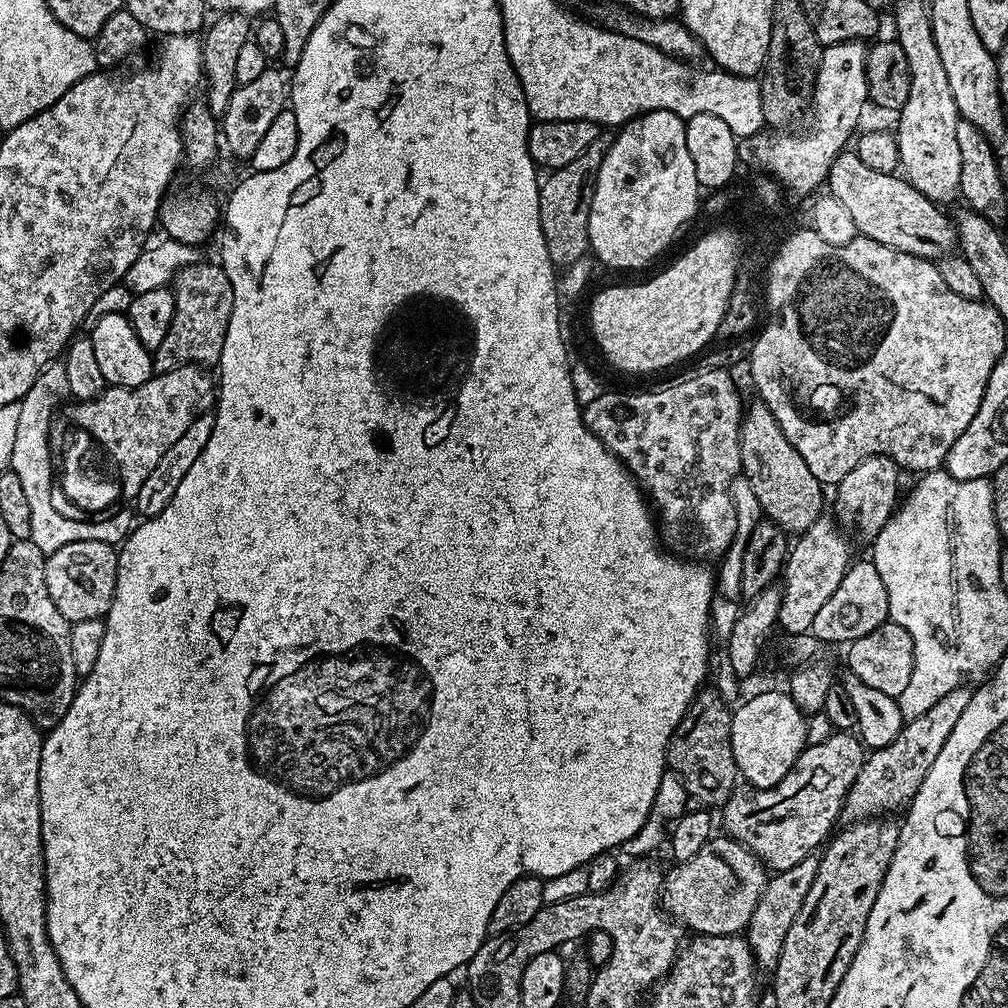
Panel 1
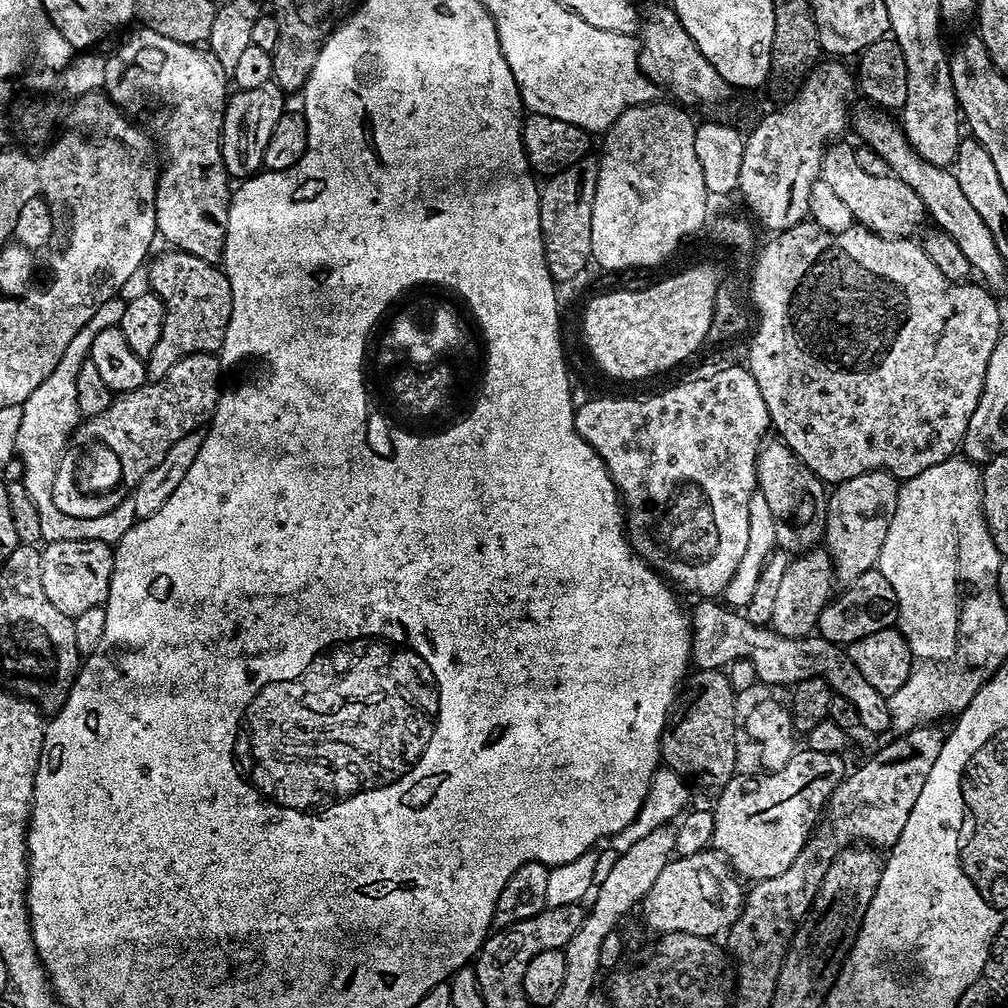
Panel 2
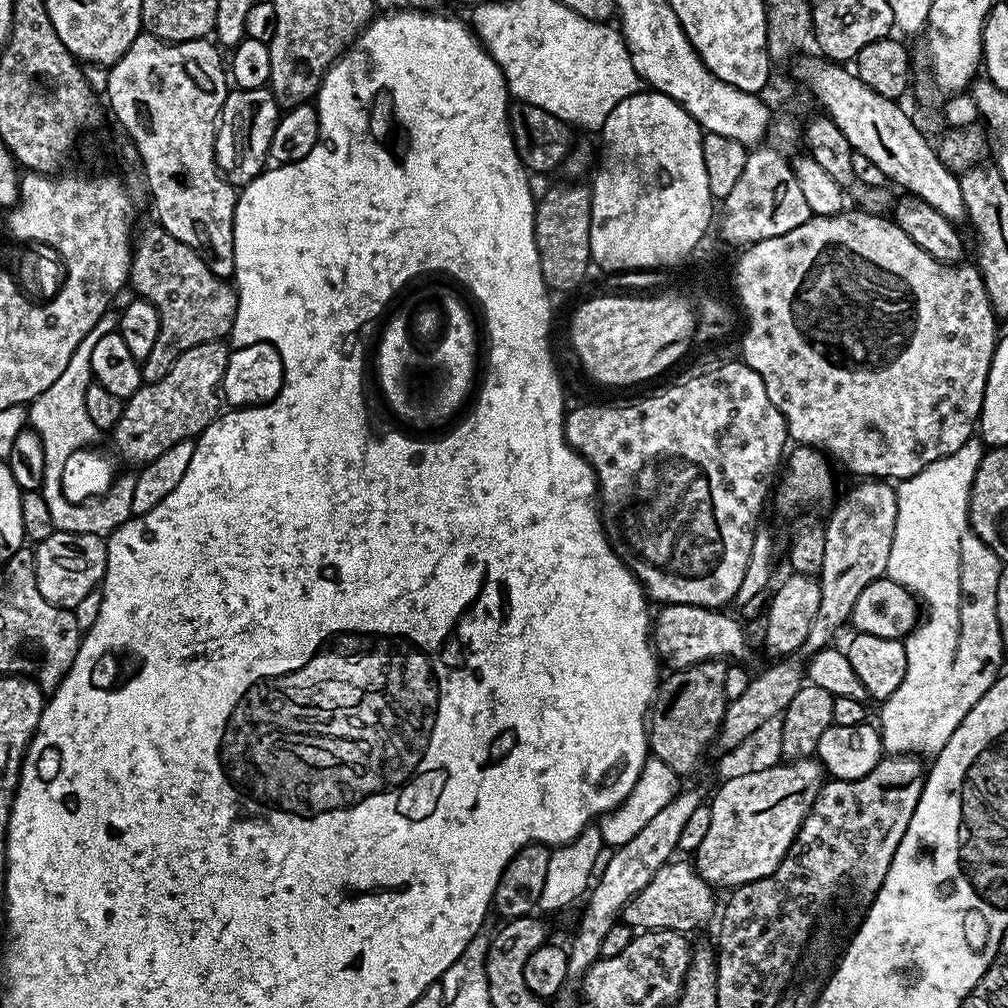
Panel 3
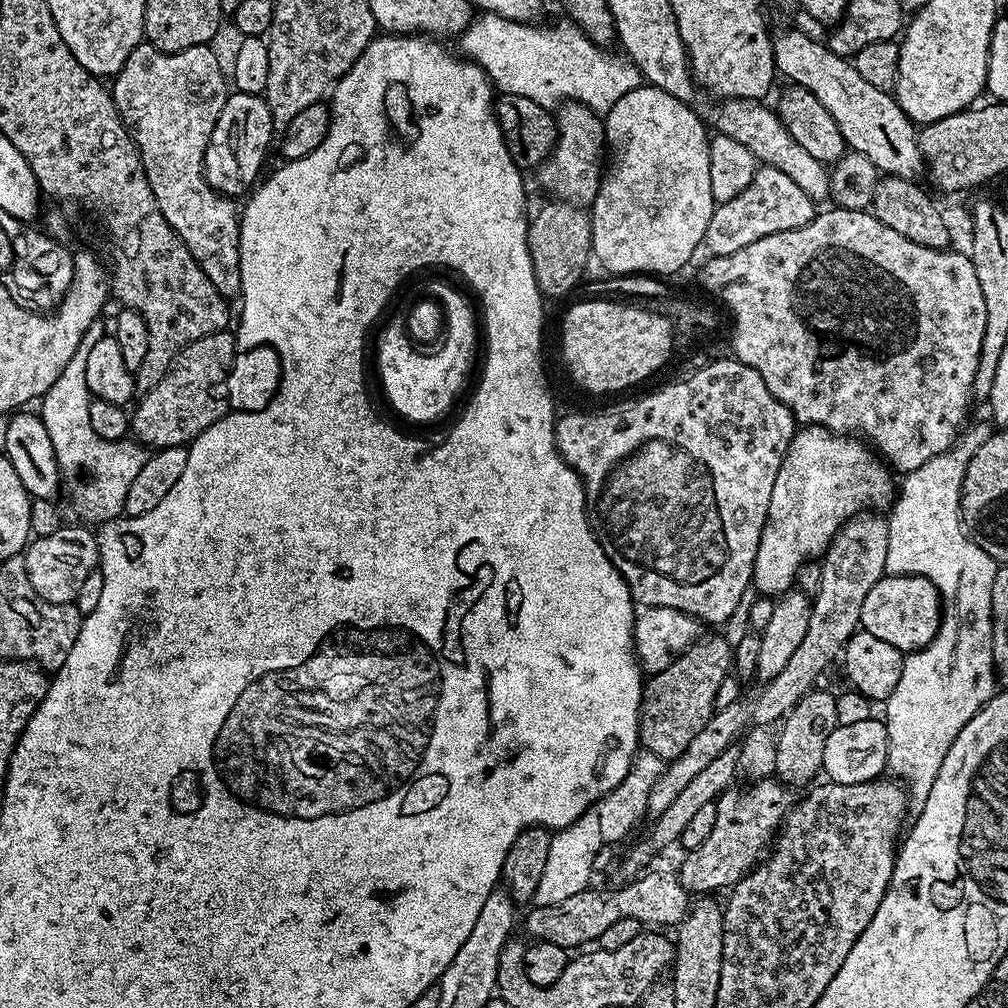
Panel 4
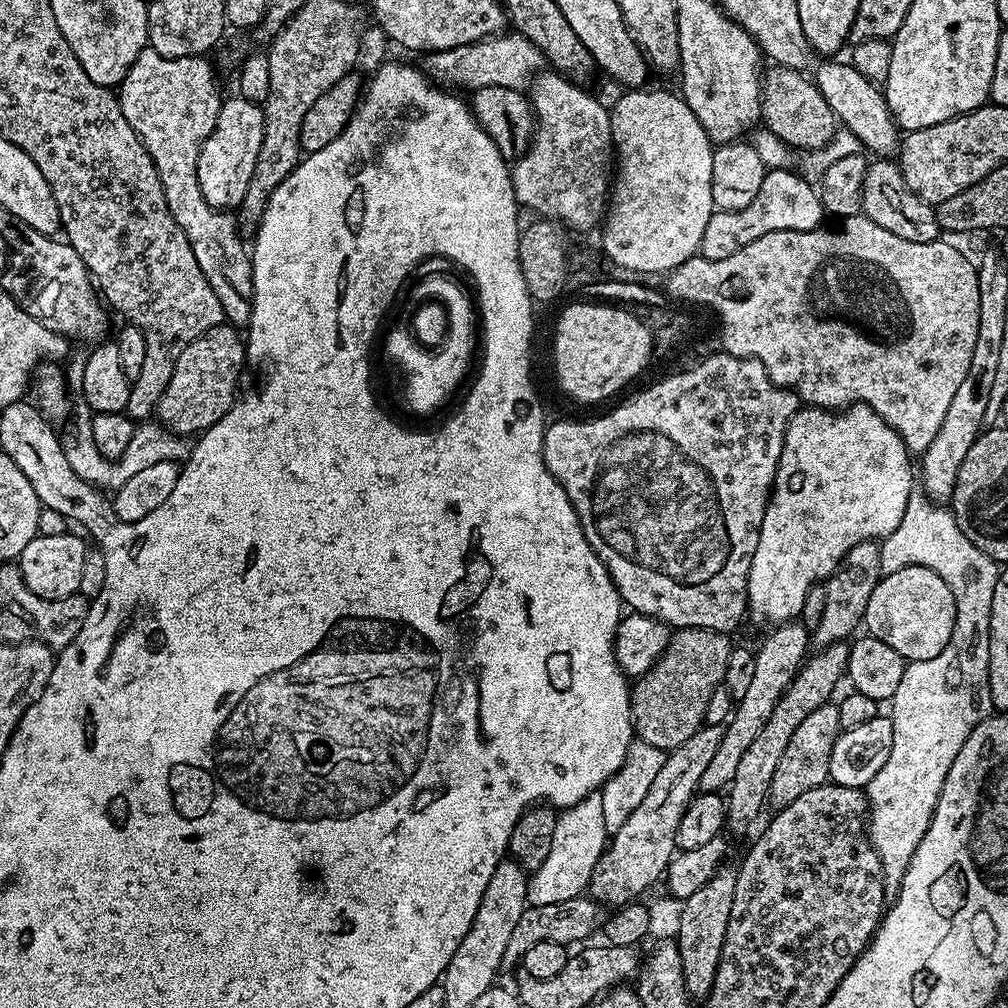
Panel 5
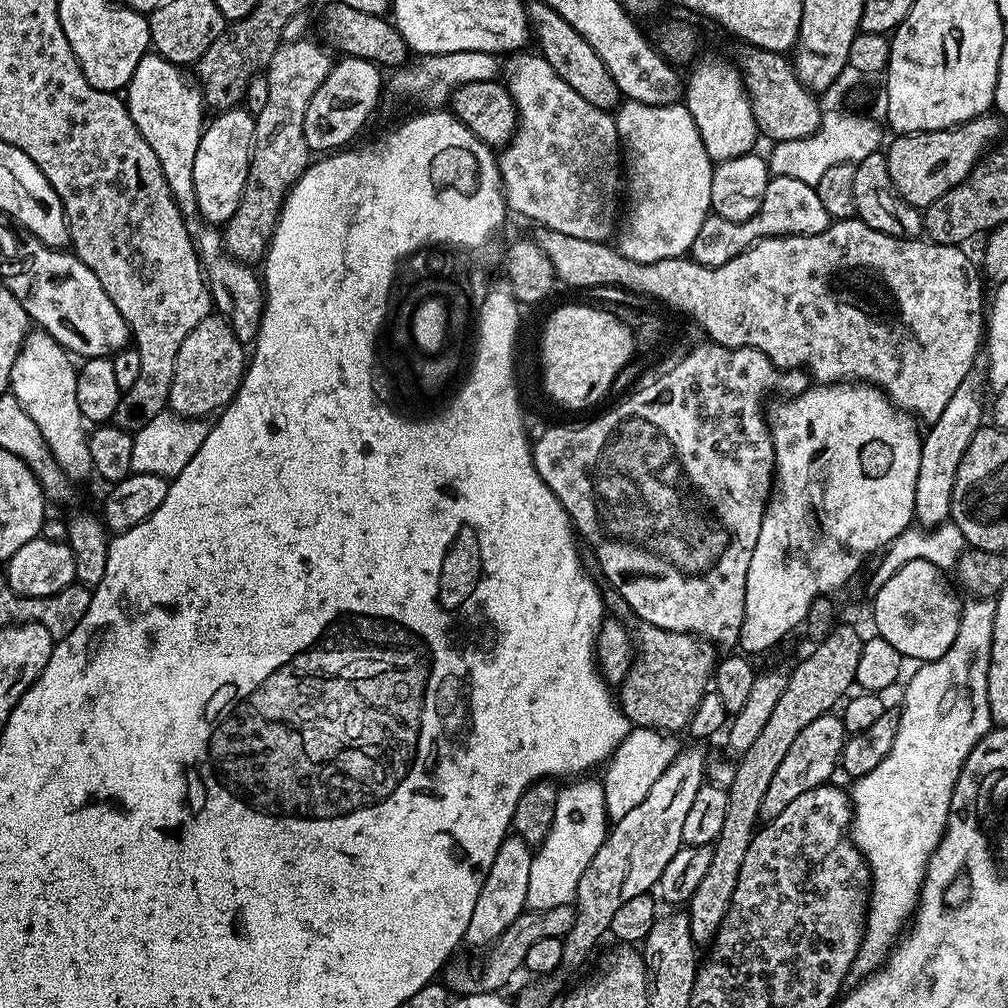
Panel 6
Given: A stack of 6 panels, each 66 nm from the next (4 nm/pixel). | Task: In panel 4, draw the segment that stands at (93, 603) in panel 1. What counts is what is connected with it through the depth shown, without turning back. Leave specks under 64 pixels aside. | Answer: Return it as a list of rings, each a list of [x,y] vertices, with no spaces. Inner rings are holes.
[[[61,526],[54,534],[35,537],[23,553],[24,565],[37,597],[55,604],[70,604],[75,601],[82,582],[97,571],[100,551],[96,545],[96,532],[88,526],[68,528]]]

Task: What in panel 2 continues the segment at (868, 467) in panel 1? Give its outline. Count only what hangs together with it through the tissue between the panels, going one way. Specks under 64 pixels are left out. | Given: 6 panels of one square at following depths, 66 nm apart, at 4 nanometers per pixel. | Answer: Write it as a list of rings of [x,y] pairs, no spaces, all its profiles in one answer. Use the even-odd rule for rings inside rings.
[[[889,472],[858,474],[846,482],[835,485],[828,498],[828,517],[823,547],[832,557],[834,576],[841,585],[849,586],[862,574],[875,569],[880,562],[882,542],[894,518],[901,481]]]

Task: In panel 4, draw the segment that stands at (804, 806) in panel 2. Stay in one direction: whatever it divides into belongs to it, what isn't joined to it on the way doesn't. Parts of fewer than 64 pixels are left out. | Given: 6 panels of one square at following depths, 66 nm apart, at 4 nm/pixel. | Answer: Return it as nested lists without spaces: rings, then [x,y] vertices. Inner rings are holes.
[[[760,778],[752,783],[745,792],[729,790],[721,794],[714,830],[710,830],[702,846],[687,849],[688,857],[678,867],[678,875],[689,894],[716,894],[719,888],[731,889],[769,851],[774,833],[793,807],[793,789],[776,778]]]

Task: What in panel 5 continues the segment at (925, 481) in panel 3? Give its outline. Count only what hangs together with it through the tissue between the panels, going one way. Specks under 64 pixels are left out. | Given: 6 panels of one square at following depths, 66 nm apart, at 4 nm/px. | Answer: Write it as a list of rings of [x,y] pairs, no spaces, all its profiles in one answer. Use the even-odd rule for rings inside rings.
[[[914,494],[906,502],[906,514],[902,514],[902,522],[898,526],[898,530],[894,530],[886,537],[883,537],[882,547],[880,550],[880,566],[885,573],[897,571],[899,568],[908,567],[911,564],[921,564],[924,567],[929,567],[934,570],[935,574],[941,576],[942,581],[950,586],[953,591],[954,598],[957,602],[957,618],[954,622],[953,634],[950,635],[950,640],[946,644],[946,648],[942,650],[936,658],[929,661],[914,661],[905,667],[902,674],[902,682],[898,682],[898,693],[904,696],[904,700],[896,698],[891,701],[890,717],[894,728],[893,749],[890,751],[890,758],[886,759],[886,764],[882,766],[882,770],[874,775],[874,778],[866,787],[866,795],[868,798],[868,822],[866,831],[869,840],[871,840],[874,850],[878,854],[878,858],[884,867],[884,891],[888,894],[894,894],[900,889],[902,878],[906,874],[906,870],[910,866],[910,858],[914,854],[914,850],[918,850],[918,842],[922,842],[922,838],[926,834],[926,830],[932,821],[934,810],[938,806],[938,798],[942,794],[942,786],[946,782],[946,774],[950,774],[950,766],[954,766],[954,758],[958,758],[958,750],[962,750],[962,746],[966,742],[966,738],[970,738],[970,734],[977,728],[983,720],[993,711],[992,695],[990,694],[990,686],[988,685],[988,667],[990,666],[990,602],[994,594],[994,586],[998,582],[1002,568],[995,560],[991,560],[982,550],[978,550],[978,546],[974,546],[974,542],[970,542],[970,538],[966,538],[966,534],[962,534],[962,530],[956,525],[956,517],[952,515],[947,507],[941,506],[928,499],[923,494]]]

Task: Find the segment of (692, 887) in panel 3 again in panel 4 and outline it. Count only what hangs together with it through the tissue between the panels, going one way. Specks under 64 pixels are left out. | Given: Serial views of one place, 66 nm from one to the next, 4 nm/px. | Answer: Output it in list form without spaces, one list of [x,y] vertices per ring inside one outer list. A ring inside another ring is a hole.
[[[645,871],[639,878],[629,879],[625,883],[628,885],[617,892],[595,892],[595,887],[589,886],[583,892],[574,894],[562,902],[554,902],[554,906],[529,907],[528,921],[525,922],[524,928],[532,935],[533,941],[549,940],[554,942],[554,946],[580,950],[596,942],[606,930],[606,926],[614,926],[614,922],[622,918],[634,918],[641,926],[679,925],[688,913],[690,894],[682,886],[675,871],[652,871]]]

